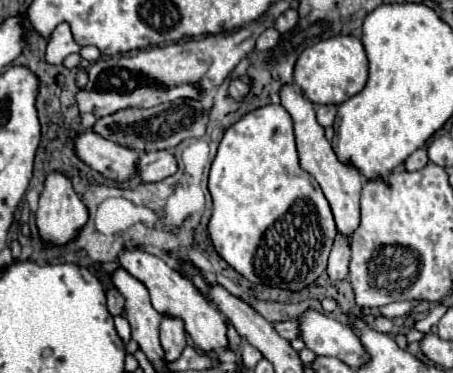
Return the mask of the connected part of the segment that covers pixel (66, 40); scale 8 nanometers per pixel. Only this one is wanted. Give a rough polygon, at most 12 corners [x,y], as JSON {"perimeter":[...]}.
{"perimeter":[[63,22],[47,40],[47,62],[61,64],[79,52],[69,24]]}

